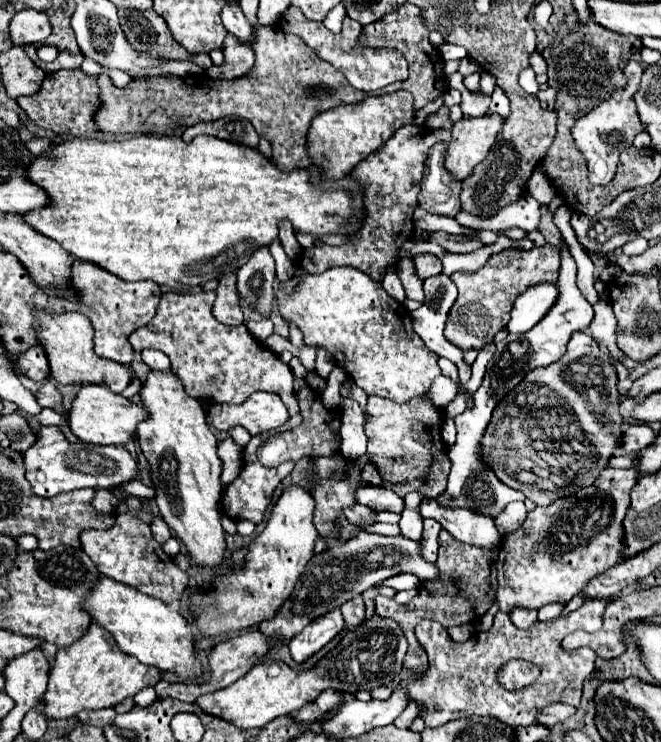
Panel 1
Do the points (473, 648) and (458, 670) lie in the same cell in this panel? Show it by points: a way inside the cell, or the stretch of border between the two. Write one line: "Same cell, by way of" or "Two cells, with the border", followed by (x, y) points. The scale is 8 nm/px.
Same cell, by way of (468, 660)

